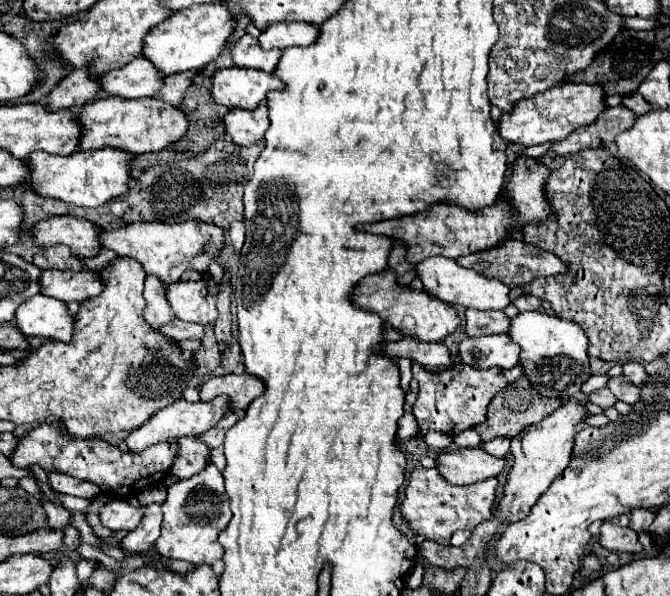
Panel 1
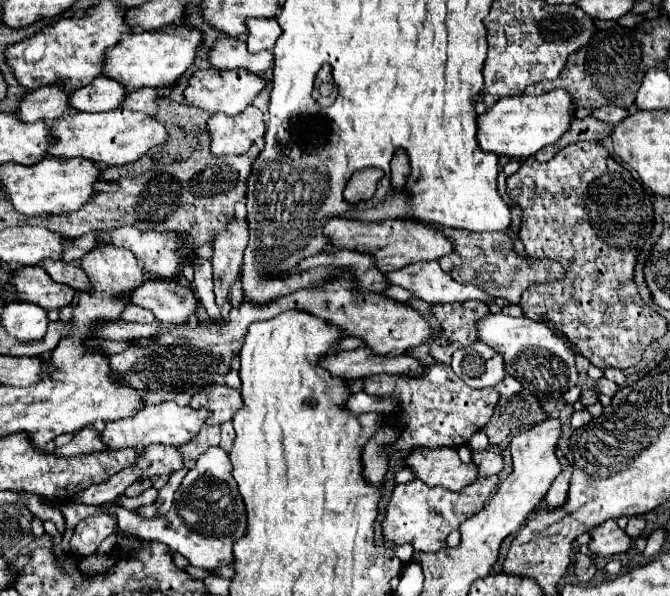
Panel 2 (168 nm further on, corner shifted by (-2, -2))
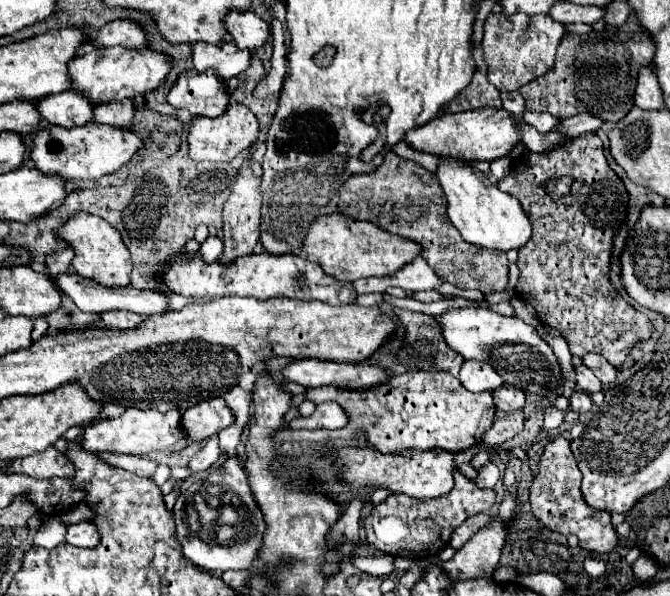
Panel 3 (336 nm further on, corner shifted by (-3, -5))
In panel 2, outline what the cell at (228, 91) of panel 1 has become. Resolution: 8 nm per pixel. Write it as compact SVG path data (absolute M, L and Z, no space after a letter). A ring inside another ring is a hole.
M217 68L197 70L189 80L189 88L185 90L185 100L211 114L223 112L223 114L235 116L241 110L245 110L265 86L267 82L249 70L217 70Z

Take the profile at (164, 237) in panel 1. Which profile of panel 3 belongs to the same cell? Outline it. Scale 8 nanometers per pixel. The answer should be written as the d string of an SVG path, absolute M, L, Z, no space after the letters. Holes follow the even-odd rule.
M66 247L62 251L56 251L56 253L50 253L46 257L46 261L44 261L46 267L48 267L48 271L50 271L50 277L56 277L58 273L66 273L68 267L70 267L72 257L74 257L74 253L72 253L70 247Z

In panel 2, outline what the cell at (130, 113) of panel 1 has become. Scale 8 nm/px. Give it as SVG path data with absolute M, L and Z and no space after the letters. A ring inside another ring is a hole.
M115 108L101 114L67 114L51 124L51 134L57 138L57 142L49 146L49 154L63 158L81 156L105 166L121 166L135 162L153 146L163 144L169 136L165 124L161 124L155 116L143 112L129 112L125 108Z

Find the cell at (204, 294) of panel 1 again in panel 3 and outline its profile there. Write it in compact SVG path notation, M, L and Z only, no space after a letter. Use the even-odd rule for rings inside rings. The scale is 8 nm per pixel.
M76 273L58 275L56 283L64 291L64 295L68 295L76 303L76 307L82 309L82 311L104 313L104 311L110 311L110 309L124 309L124 311L138 313L142 317L148 317L152 313L168 311L168 307L166 307L168 305L168 297L164 293L158 293L158 291L140 291L140 289L134 289L130 285L126 285L126 287L102 287L102 285L96 285L94 281L84 279L84 277L76 275Z

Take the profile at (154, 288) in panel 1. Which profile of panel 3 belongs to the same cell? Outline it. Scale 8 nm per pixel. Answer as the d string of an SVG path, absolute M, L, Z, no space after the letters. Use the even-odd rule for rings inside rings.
M106 311L100 313L100 321L108 329L132 329L142 323L142 317L130 311Z

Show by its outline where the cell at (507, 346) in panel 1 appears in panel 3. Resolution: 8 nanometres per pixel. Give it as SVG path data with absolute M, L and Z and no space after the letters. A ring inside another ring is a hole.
M466 361L460 369L458 379L468 391L474 393L492 391L504 383L502 377L488 363L480 363L480 361Z

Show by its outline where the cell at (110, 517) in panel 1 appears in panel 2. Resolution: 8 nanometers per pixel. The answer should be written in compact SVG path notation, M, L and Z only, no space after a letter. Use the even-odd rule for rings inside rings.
M95 514L81 520L75 526L75 532L71 538L71 552L77 556L95 554L97 546L117 528L119 528L117 518L113 518L111 514Z

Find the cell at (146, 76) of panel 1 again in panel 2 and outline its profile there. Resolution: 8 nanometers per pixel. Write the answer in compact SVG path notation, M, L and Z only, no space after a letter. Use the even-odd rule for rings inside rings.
M99 76L91 84L77 88L69 96L69 106L77 112L107 112L123 104L129 92L113 78Z

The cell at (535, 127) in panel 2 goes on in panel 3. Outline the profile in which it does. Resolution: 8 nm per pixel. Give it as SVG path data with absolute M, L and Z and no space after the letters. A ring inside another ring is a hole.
M504 109L494 111L462 111L462 113L446 113L436 117L436 121L428 121L418 129L406 133L404 141L422 153L430 153L436 157L458 157L466 161L494 161L510 153L512 145L520 143L520 129L516 127L516 117Z

